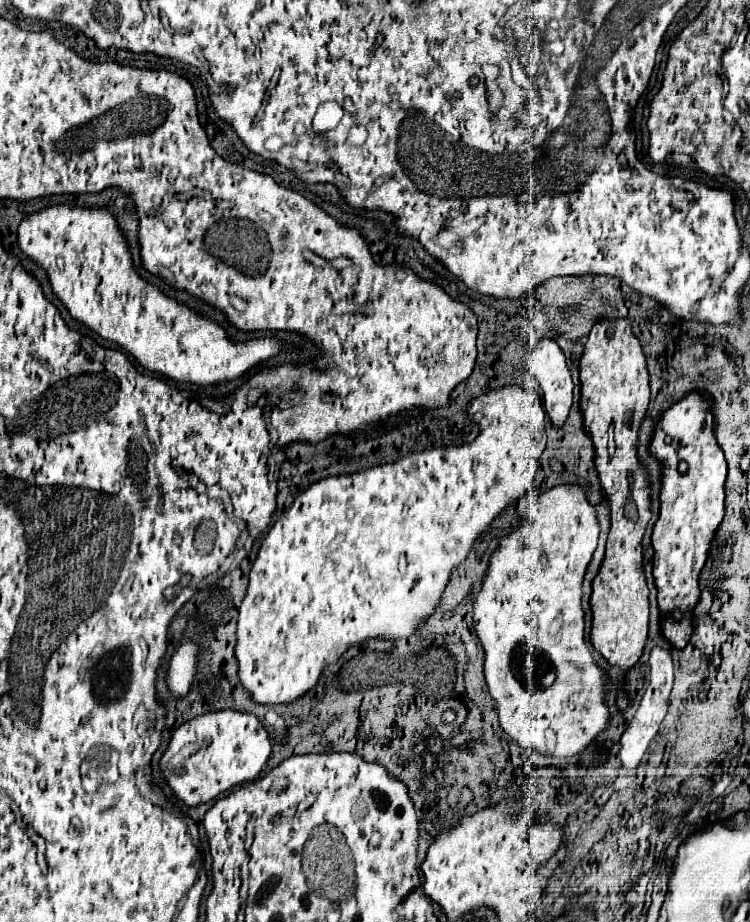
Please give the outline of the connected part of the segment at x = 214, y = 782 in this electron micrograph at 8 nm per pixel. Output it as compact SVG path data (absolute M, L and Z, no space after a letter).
M217 710L197 716L175 730L167 752L161 758L161 770L187 806L199 806L217 794L255 780L271 754L271 740L265 726L255 714L237 710Z

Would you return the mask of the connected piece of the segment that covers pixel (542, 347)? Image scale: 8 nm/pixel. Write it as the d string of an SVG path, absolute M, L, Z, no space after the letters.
M539 340L527 358L527 368L541 384L545 412L555 428L561 428L573 404L573 378L563 350L555 340Z

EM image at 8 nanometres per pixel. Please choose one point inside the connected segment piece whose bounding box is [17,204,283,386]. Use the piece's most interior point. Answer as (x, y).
(89, 265)

